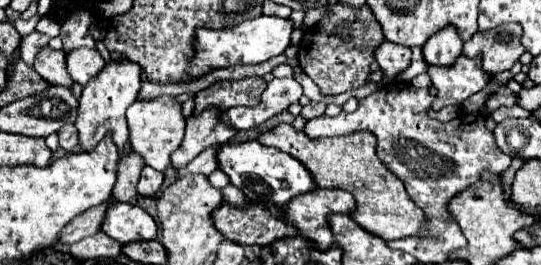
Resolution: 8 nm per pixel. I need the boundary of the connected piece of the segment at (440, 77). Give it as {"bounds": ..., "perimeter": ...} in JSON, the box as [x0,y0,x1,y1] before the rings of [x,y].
{"bounds":[427,54,491,110],"perimeter":[[[463,54],[455,60],[455,66],[429,66],[427,74],[437,88],[437,98],[431,106],[433,110],[441,110],[449,104],[461,104],[471,94],[483,90],[491,78],[481,68],[479,57],[467,58]]]}

